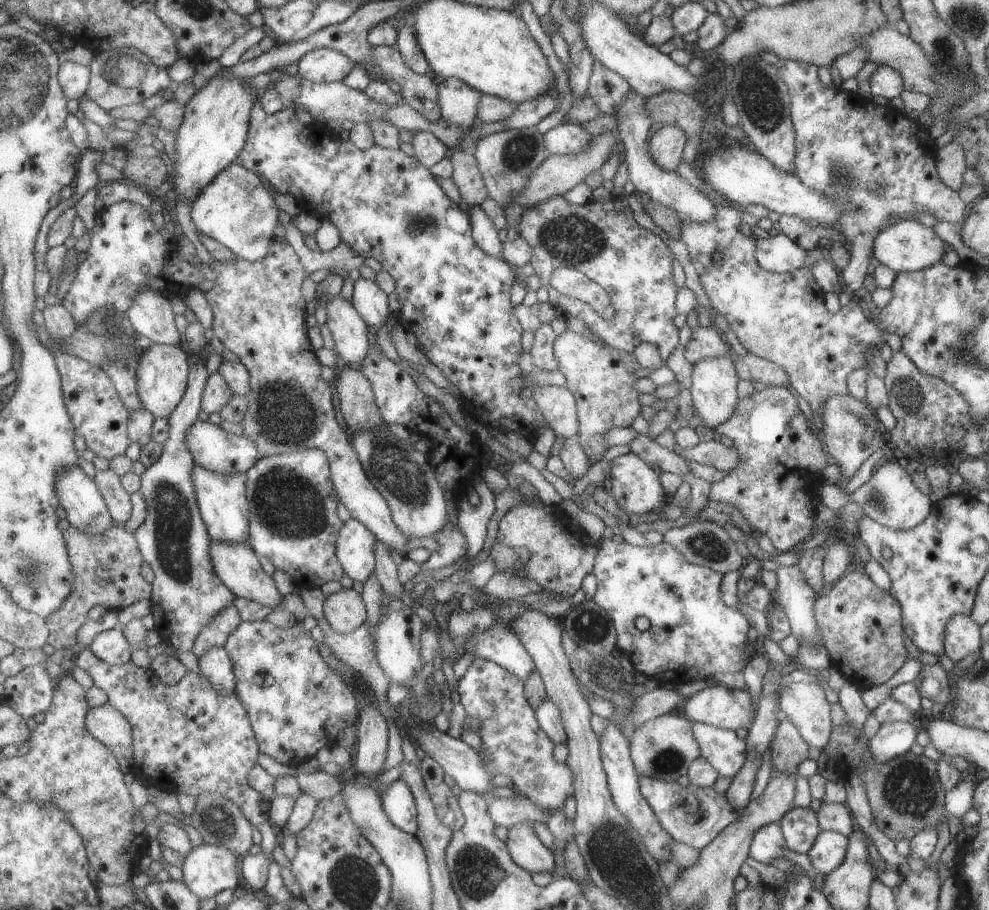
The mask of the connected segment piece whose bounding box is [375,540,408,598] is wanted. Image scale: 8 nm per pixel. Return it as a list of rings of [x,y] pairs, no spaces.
[[[378,540],[375,544],[376,552],[376,573],[383,585],[383,588],[391,598],[401,598],[403,590],[408,584],[401,584],[397,576],[398,565],[393,562],[390,548],[385,542]]]

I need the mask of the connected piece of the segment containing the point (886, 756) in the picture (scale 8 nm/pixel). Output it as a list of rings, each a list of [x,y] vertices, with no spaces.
[[[883,722],[875,736],[868,740],[867,748],[875,762],[887,762],[905,754],[915,742],[919,724],[914,722]]]

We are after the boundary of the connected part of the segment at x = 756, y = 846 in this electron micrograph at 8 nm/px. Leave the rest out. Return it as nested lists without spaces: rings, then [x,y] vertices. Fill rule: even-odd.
[[[769,823],[753,832],[748,848],[748,856],[757,860],[757,862],[769,864],[769,862],[781,858],[785,848],[781,829],[777,824]]]

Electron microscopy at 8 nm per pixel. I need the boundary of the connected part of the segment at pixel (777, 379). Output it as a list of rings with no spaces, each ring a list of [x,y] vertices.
[[[753,354],[733,355],[733,366],[738,380],[763,382],[766,386],[777,385],[787,387],[787,374],[785,370],[771,361],[753,356]]]

